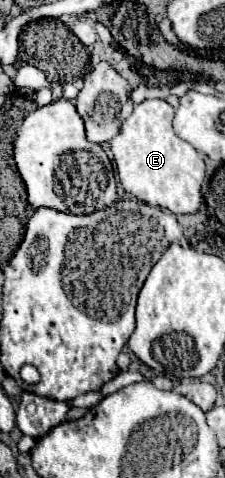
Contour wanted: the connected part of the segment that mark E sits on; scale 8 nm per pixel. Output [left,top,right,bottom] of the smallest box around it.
[111,99,205,213]

